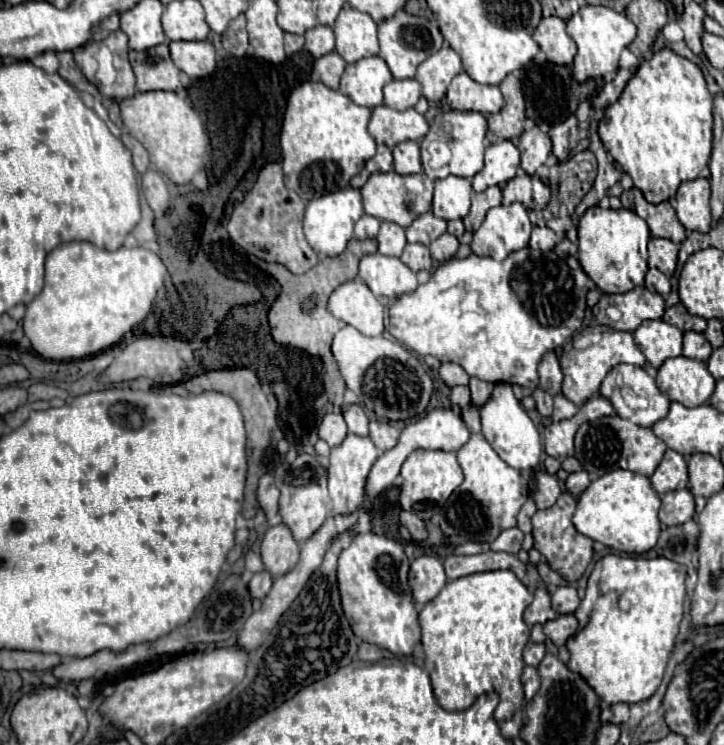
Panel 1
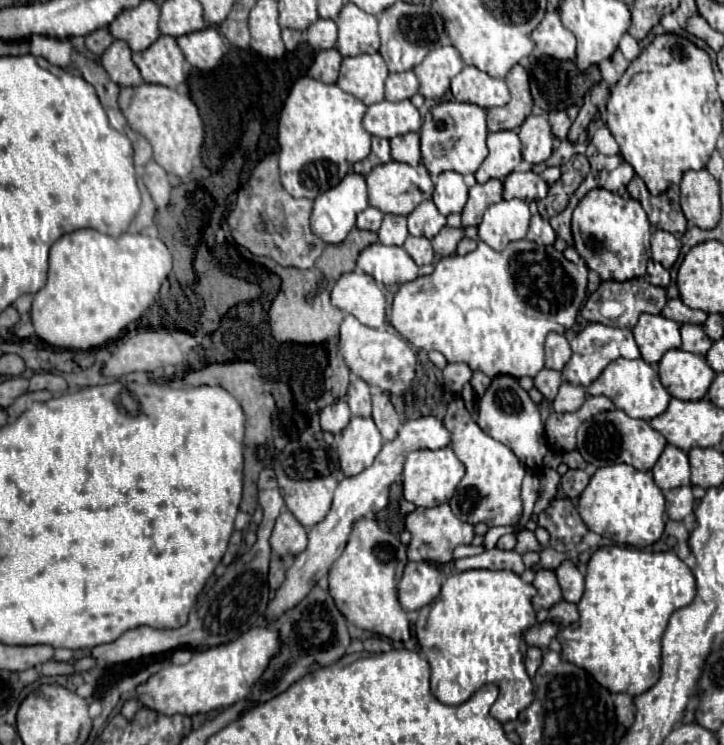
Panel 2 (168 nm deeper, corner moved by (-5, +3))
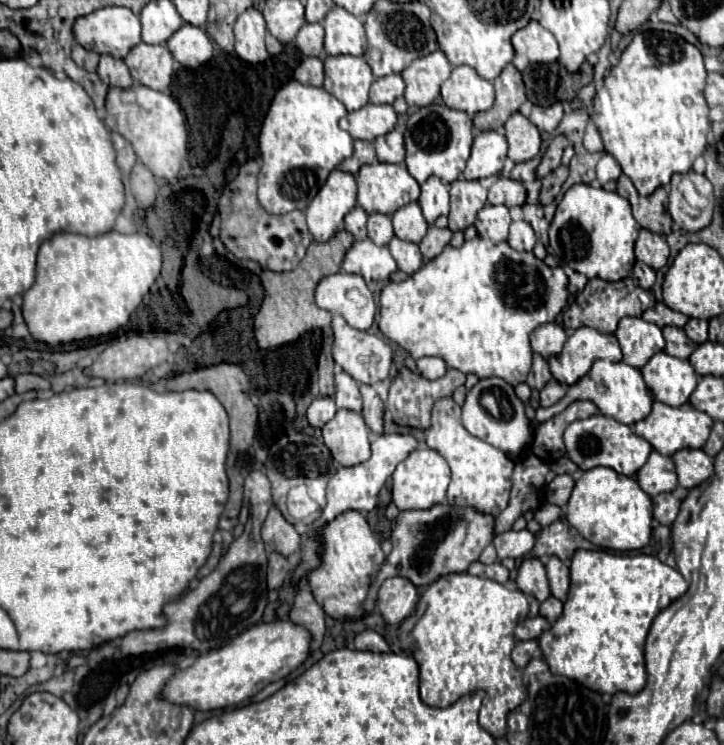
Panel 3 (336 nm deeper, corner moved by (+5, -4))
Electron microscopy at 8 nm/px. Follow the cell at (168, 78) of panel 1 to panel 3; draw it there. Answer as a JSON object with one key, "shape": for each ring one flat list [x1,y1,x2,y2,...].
{"shape":[[139,43,129,51,125,63,131,77,155,91,165,91,171,85,173,75,173,55,167,45]]}

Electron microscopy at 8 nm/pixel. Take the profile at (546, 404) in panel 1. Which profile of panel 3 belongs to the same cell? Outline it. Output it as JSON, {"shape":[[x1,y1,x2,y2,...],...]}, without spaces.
{"shape":[[533,355,533,367,531,367,531,373,529,373,529,377,527,377,527,385,531,387,531,389,537,389,537,391,541,391,545,385,547,385,547,381,551,379,551,371,549,371,549,365,547,365,547,361,541,357,541,355]]}

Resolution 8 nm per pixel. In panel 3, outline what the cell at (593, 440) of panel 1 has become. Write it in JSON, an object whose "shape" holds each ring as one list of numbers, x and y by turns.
{"shape":[[593,415,581,421,573,421,563,435,565,447,567,447,567,457,583,471,593,469,593,467,611,467,617,473,623,473,627,477,633,477,649,459,649,453,653,447,639,435,633,433,629,425,623,425,615,421,613,417,607,415]]}

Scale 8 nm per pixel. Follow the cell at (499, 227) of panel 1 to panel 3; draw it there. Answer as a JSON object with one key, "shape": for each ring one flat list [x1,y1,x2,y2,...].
{"shape":[[485,205,479,211,477,221,475,221,477,235,487,239,491,245,507,241,509,225,511,225,511,217,505,205]]}

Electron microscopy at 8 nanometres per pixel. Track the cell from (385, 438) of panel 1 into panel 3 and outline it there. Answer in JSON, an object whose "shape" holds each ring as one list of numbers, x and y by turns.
{"shape":[[361,385,361,395,363,395,363,411,361,411,363,419,373,433,381,435,383,433,383,401,371,385]]}

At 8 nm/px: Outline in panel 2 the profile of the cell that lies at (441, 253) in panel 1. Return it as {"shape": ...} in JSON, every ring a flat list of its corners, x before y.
{"shape":[[443,226,443,230,431,240,433,250,435,250,439,256,451,256,451,254,455,254,455,248,457,248,457,244,461,242,463,236,465,236,463,228]]}

